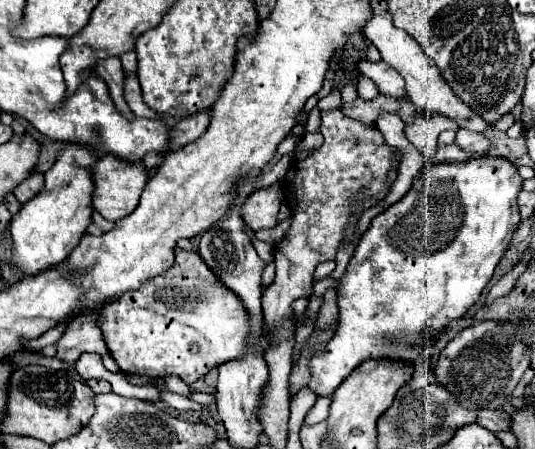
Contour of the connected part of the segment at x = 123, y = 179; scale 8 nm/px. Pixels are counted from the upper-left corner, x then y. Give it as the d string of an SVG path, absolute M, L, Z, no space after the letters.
M104 155L96 159L92 167L92 179L94 179L94 197L92 197L92 207L108 221L120 221L136 209L140 193L146 185L146 169L144 165L124 165L118 157Z

